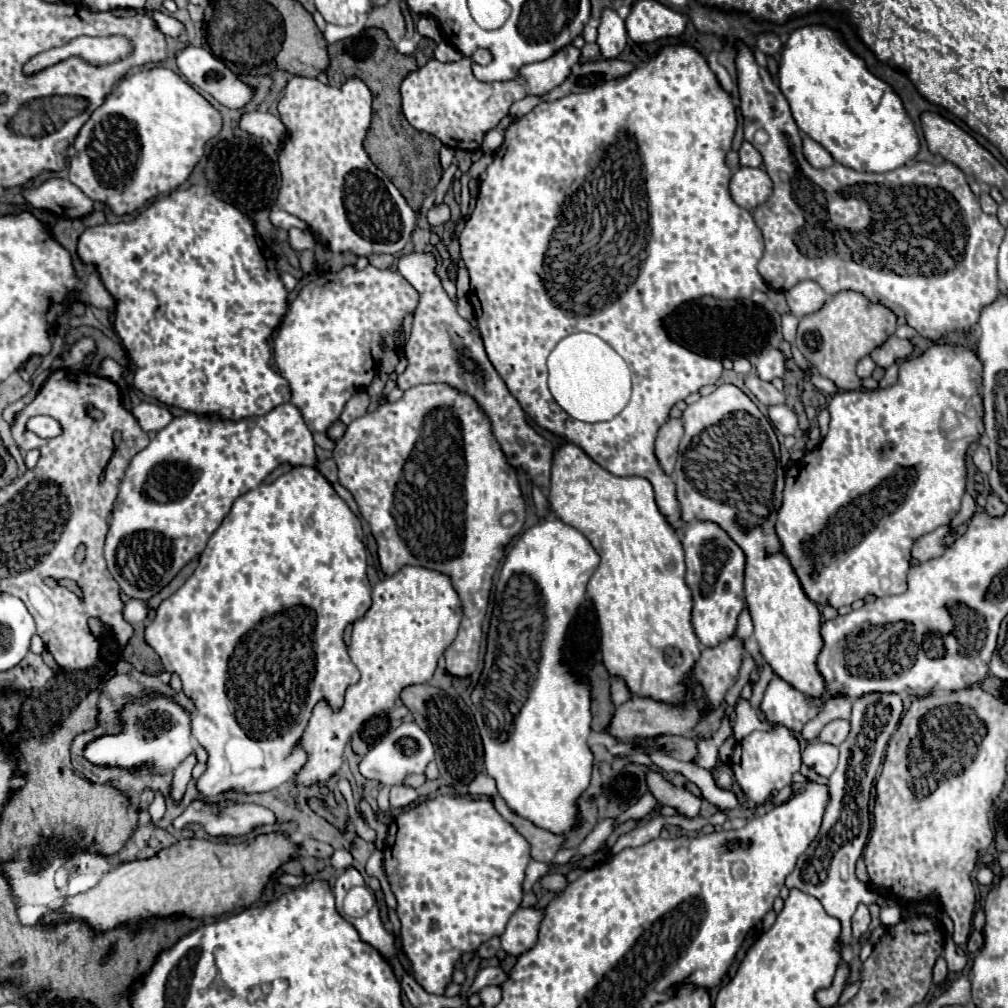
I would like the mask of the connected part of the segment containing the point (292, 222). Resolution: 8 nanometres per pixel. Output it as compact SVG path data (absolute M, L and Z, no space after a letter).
M273 210L273 212L271 212L271 222L273 222L273 226L283 228L283 230L289 230L289 228L293 228L293 226L305 228L305 224L303 224L297 216L293 216L293 214L289 214L289 212L283 212L283 210Z

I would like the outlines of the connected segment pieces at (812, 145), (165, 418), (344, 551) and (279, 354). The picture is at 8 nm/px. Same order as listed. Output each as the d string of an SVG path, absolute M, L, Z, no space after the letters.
M803 134L803 156L815 168L829 168L831 164L835 164L833 156L821 144L817 144L815 140L811 140L805 134Z
M141 402L139 406L135 406L133 416L139 420L139 424L145 432L151 432L151 430L157 432L173 420L173 414L167 406L151 404L151 402Z
M297 466L287 474L279 476L271 484L261 484L257 490L251 490L239 496L225 516L221 526L213 532L207 542L207 548L199 556L199 564L195 572L185 580L185 584L157 608L157 616L151 626L145 628L147 644L159 654L163 666L169 672L177 672L183 682L183 690L187 696L195 700L193 714L193 736L207 750L207 768L197 780L197 792L205 800L215 800L225 792L239 794L259 794L269 792L285 784L293 778L293 774L305 764L307 754L297 748L297 742L311 718L311 710L319 700L327 700L333 708L343 704L343 694L347 686L359 680L359 670L351 662L347 654L347 646L343 642L343 630L347 624L361 618L371 606L371 584L367 580L367 552L363 546L363 532L359 518L349 510L349 506L337 496L333 486L323 478L317 468Z
M345 266L341 272L325 272L299 292L273 340L273 358L279 374L291 384L291 404L299 408L311 432L325 432L335 420L339 420L345 402L359 392L359 388L371 384L383 344L393 350L403 344L403 336L395 336L395 332L401 328L405 314L415 312L417 302L419 292L415 292L395 268L377 270L373 266L367 266L361 272L353 266Z

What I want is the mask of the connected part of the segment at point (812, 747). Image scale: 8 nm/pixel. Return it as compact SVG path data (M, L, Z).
M821 740L807 742L807 746L803 750L803 764L825 778L829 778L833 774L835 766L837 766L837 758L839 758L837 746L823 744Z

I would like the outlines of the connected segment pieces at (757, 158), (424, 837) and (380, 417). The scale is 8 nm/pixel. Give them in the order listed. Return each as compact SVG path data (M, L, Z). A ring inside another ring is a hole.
M743 142L739 150L739 166L761 166L761 164L763 164L763 158L755 150L755 146L749 142Z
M437 796L435 800L431 802L421 802L419 806L415 808L407 808L403 814L399 814L393 824L389 826L389 834L387 834L387 840L385 840L385 872L387 872L387 880L389 880L389 886L397 898L397 914L399 914L399 920L401 920L401 938L403 938L403 950L405 954L409 956L411 964L413 964L413 974L415 974L415 980L431 994L443 994L443 988L445 984L451 982L451 974L453 974L453 966L455 962L459 960L461 954L465 952L471 952L471 950L477 950L483 942L487 942L489 938L493 936L501 936L503 930L505 930L505 924L509 922L511 914L519 908L521 904L521 896L523 896L523 890L521 890L521 884L523 884L523 878L525 878L525 868L531 860L529 856L529 844L527 840L509 824L501 818L501 814L495 810L495 806L491 804L491 800L487 798L481 798L481 800L469 800L469 798L451 798L451 796Z
M421 384L405 390L401 400L383 404L353 420L343 438L337 440L333 460L339 468L339 484L353 494L363 520L377 540L381 570L387 576L393 576L403 566L421 566L451 578L451 584L461 598L463 620L457 638L445 650L447 672L459 678L469 676L479 662L481 628L493 574L497 572L505 548L521 532L525 522L525 504L517 472L507 464L507 458L491 432L489 418L479 410L471 396L449 388L447 384ZM507 512L513 512L517 518L513 526L501 524L501 516Z

